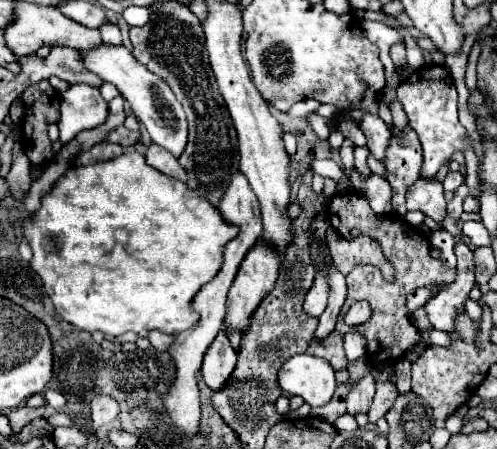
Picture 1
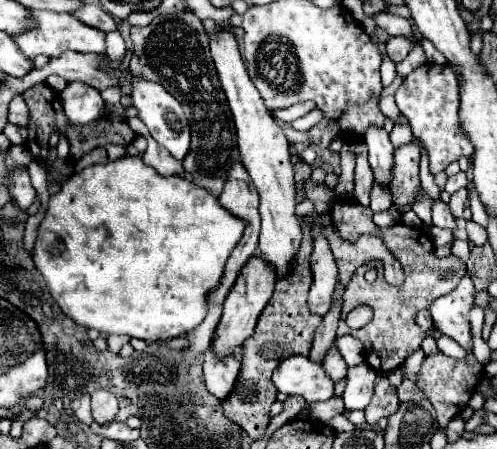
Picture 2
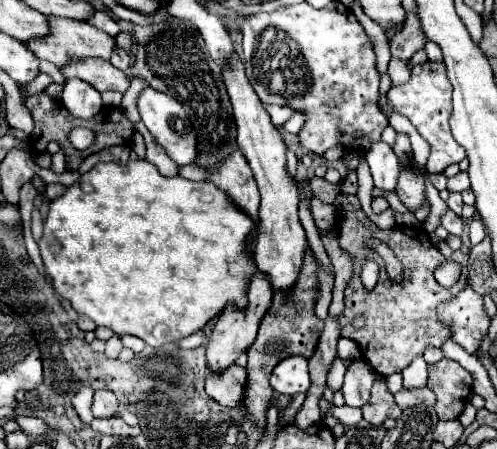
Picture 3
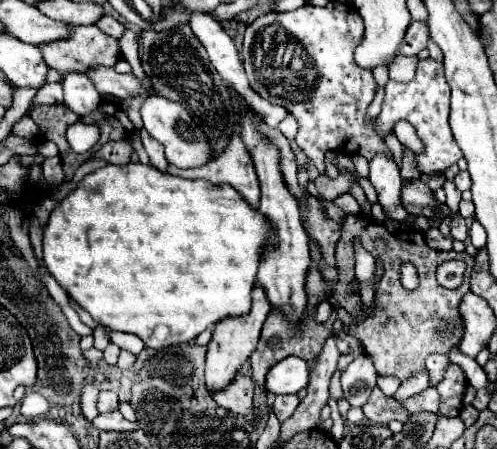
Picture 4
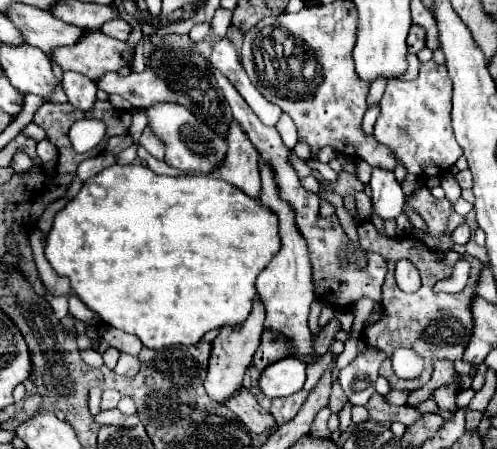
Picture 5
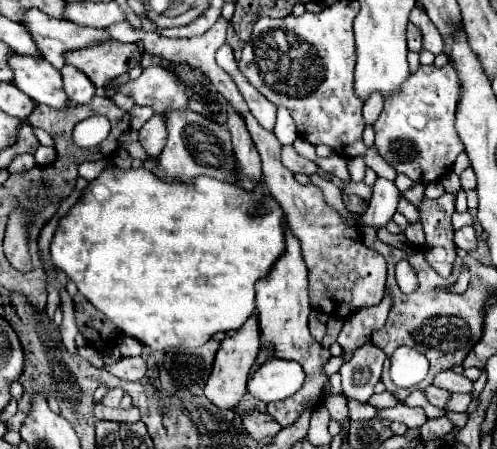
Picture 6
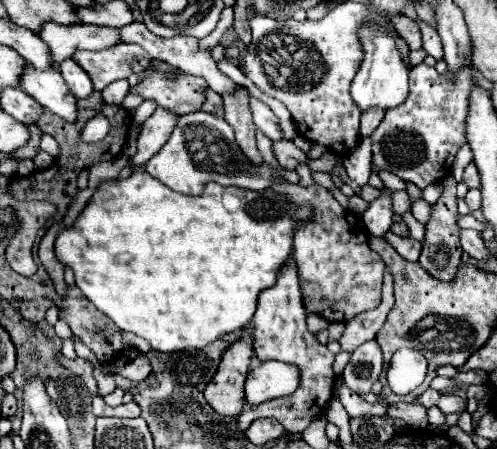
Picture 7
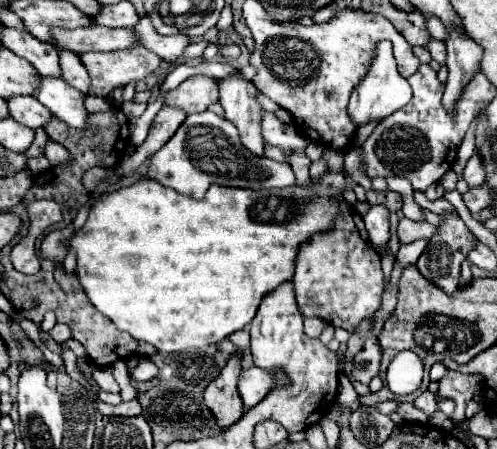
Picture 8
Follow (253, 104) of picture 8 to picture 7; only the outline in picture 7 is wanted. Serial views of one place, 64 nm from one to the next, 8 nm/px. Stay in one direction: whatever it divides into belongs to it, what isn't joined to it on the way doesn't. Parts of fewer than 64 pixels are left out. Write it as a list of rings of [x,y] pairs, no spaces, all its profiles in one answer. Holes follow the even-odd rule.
[[[238,88],[238,92],[234,96],[224,94],[222,98],[224,98],[224,110],[226,110],[224,118],[234,128],[236,144],[240,146],[244,156],[248,156],[248,160],[252,160],[252,164],[260,166],[262,156],[256,148],[256,138],[254,138],[256,128],[254,128],[252,114],[248,108],[248,92],[244,92],[244,88]]]

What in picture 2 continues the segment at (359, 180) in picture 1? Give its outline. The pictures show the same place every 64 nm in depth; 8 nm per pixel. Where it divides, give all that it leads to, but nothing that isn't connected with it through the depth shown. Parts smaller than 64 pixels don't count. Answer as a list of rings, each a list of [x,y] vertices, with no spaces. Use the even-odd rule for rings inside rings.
[[[372,184],[370,190],[370,208],[372,212],[384,212],[392,206],[390,188],[384,188],[384,184]]]

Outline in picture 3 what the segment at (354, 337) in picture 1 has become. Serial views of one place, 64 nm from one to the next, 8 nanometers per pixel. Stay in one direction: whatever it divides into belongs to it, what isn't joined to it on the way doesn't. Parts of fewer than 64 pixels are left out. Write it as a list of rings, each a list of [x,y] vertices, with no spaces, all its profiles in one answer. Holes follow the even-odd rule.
[[[338,338],[338,356],[340,356],[344,362],[360,360],[360,358],[362,358],[362,352],[360,352],[358,342],[354,342],[354,340],[350,340],[350,338]]]

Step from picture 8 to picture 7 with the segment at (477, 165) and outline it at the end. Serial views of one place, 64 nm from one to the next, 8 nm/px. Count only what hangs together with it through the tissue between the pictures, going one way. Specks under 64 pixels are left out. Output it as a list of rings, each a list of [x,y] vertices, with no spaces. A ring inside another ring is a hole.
[[[468,164],[464,170],[464,180],[462,180],[468,188],[480,188],[480,176],[476,172],[474,164]]]

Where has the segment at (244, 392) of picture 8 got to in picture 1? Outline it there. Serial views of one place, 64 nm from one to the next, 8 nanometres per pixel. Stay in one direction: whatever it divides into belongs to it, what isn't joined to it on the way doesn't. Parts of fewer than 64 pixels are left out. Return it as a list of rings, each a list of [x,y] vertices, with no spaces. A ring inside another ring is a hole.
[[[296,354],[280,370],[278,382],[290,396],[302,396],[312,408],[326,406],[332,400],[336,388],[334,368],[328,360]]]

